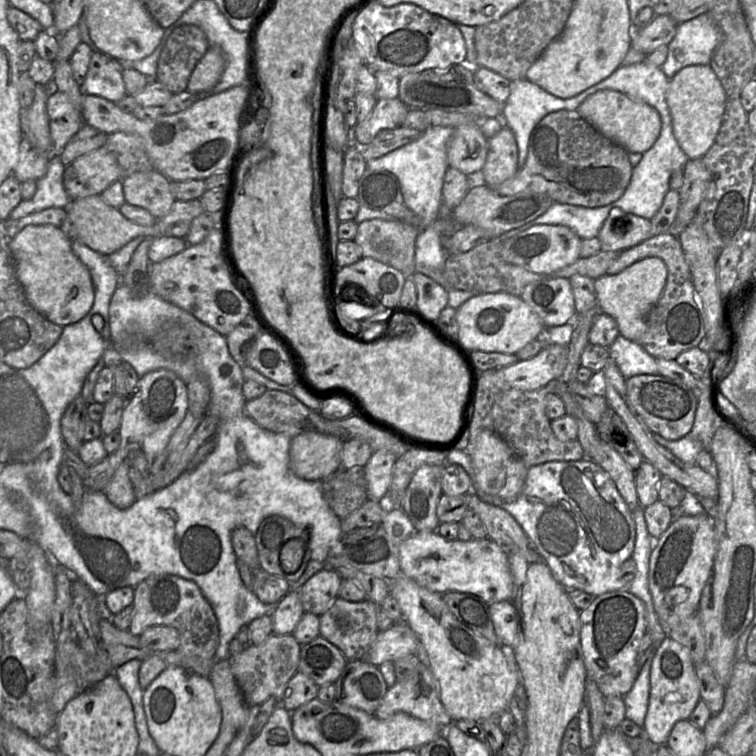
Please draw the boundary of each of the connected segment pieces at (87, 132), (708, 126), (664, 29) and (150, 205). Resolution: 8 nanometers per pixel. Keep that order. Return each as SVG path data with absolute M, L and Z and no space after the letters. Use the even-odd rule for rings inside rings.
M87 124L78 130L70 141L59 152L61 161L65 166L77 157L104 146L108 134Z
M710 64L690 65L676 73L669 80L667 104L678 145L689 159L703 158L717 137L726 105L725 90Z
M656 15L648 25L639 30L631 42L631 48L644 55L649 55L672 41L677 26L678 23L670 15Z
M155 169L135 172L122 183L126 203L148 210L156 219L164 217L175 201L170 180Z

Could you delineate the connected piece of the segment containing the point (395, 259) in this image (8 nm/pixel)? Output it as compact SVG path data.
M370 219L358 224L354 241L361 247L362 257L371 257L389 265L402 272L406 278L416 272L414 246L418 235L417 228L398 220Z

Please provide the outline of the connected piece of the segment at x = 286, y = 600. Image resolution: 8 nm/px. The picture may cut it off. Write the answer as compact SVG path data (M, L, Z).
M298 591L288 592L271 614L275 635L292 635L304 614Z

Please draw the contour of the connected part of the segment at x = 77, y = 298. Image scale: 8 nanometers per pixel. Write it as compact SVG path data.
M28 225L10 242L15 273L29 304L50 322L65 327L84 318L94 301L87 267L72 251L71 239L60 227Z

